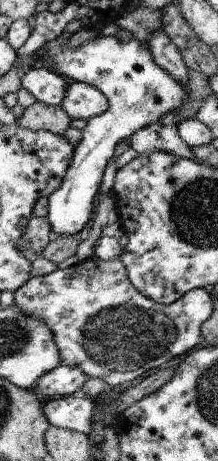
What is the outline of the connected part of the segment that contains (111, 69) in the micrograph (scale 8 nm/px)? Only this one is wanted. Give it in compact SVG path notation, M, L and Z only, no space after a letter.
M63 33L56 37L56 39L46 41L44 45L41 45L41 49L44 49L46 57L50 59L49 69L60 77L65 78L67 82L86 83L95 87L106 97L108 109L100 115L85 119L86 125L81 131L81 139L74 147L70 165L66 169L61 184L56 191L53 191L47 197L45 218L48 221L48 225L50 225L52 237L74 235L88 224L90 213L95 209L102 172L104 171L107 160L111 159L112 151L118 141L128 139L132 133L142 129L142 127L146 127L148 123L156 123L162 115L166 115L166 113L170 113L170 111L181 107L189 93L187 86L182 87L178 81L174 81L172 77L168 77L166 71L160 71L160 67L152 61L152 54L149 52L149 47L146 47L144 41L140 43L140 41L131 38L126 43L119 43L115 37L105 37L98 34L94 38L89 39L89 41L86 41L84 45L79 45L75 49L72 49L72 47L66 47L64 45L67 38Z

